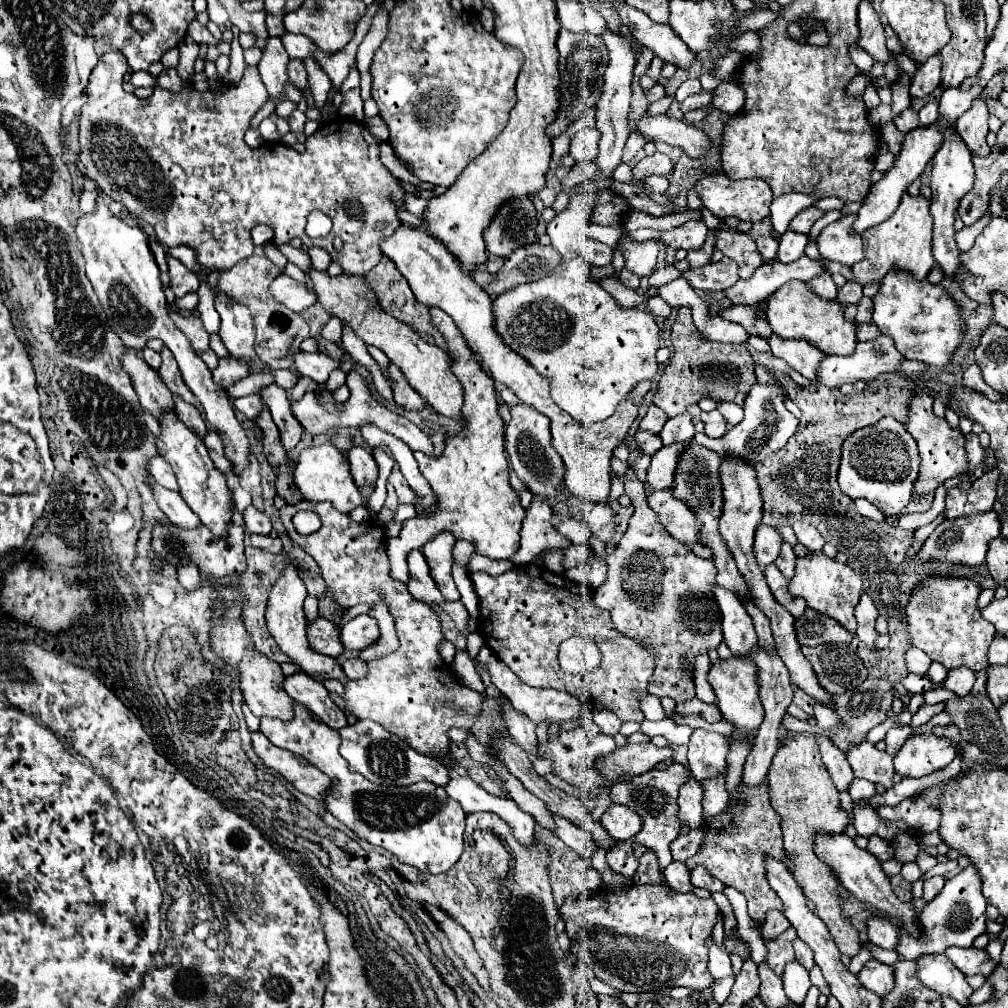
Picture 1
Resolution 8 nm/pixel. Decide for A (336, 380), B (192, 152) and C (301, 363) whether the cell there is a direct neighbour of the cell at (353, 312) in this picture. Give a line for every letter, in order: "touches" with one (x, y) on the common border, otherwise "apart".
A: apart
B: touches (353, 275)
C: apart

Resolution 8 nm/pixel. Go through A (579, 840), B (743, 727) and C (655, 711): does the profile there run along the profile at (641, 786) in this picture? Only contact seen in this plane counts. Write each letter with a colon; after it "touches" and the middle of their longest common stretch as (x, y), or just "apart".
A: apart
B: apart
C: apart

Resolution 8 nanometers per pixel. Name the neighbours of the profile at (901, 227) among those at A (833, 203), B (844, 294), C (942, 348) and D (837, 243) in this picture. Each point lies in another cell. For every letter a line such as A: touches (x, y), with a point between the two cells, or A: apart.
A: apart
B: touches (857, 283)
C: touches (901, 270)
D: touches (863, 251)

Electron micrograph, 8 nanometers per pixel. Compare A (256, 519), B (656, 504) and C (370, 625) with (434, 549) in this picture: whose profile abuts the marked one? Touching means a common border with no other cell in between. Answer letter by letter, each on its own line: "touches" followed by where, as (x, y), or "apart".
A: apart
B: apart
C: apart

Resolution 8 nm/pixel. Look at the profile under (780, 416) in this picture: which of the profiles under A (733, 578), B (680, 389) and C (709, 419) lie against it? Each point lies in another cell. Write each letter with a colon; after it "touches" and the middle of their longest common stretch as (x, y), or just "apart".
A: touches (708, 448)
B: touches (748, 393)
C: touches (713, 437)

